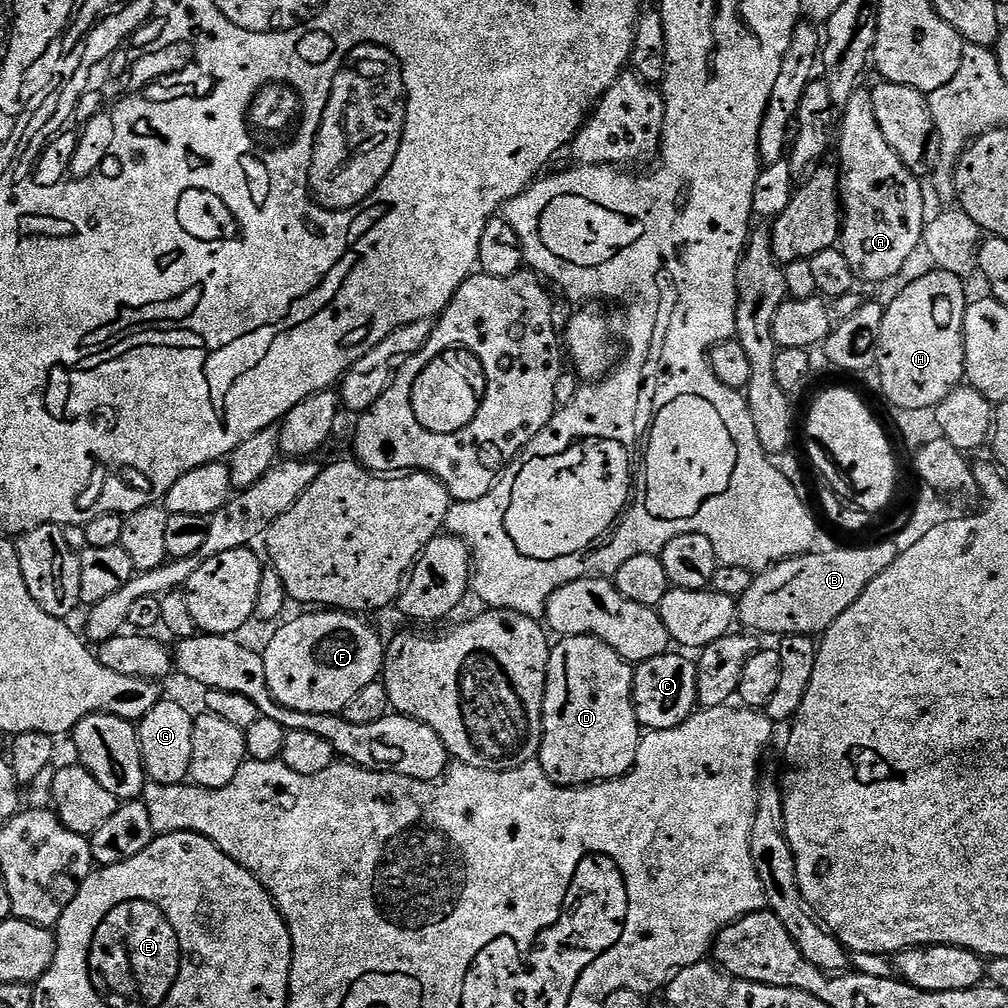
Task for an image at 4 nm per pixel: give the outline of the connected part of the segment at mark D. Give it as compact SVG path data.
M565 636L557 639L551 645L548 654L548 669L546 670L546 686L544 687L544 733L542 734L538 757L538 763L542 766L546 778L550 778L550 782L563 788L583 788L590 784L599 784L601 780L616 780L620 776L625 776L636 765L642 729L632 705L633 671L633 665L623 660L614 649L606 646L606 642L602 642L597 636Z

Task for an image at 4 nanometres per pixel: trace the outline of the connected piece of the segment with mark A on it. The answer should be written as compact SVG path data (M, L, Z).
M858 90L842 110L842 119L838 124L838 148L839 144L842 223L838 247L861 281L880 284L883 280L892 280L907 266L908 259L915 254L916 247L921 247L924 239L924 184L916 181L917 173L907 168L902 158L894 154L890 142L886 142L886 134L882 134L874 114L871 91Z

